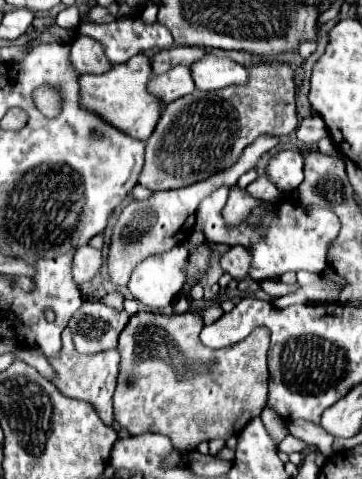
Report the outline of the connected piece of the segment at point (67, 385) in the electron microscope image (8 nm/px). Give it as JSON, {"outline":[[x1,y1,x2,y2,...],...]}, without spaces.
{"outline":[[69,328,63,330,63,346,59,356,49,358,49,364,55,370,55,376,51,378,51,382,61,390,61,394,75,398,75,400,85,400,89,404,93,404,95,412,99,414,99,418,105,424,113,424,113,406,111,406,111,398,113,398,113,390,117,384,117,372,119,372,119,352,117,350,109,350,109,352,95,352,95,354,79,354,73,346,73,334]]}

